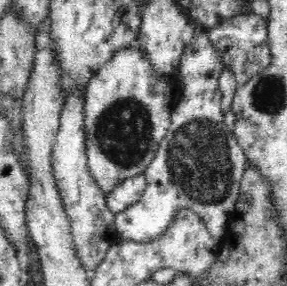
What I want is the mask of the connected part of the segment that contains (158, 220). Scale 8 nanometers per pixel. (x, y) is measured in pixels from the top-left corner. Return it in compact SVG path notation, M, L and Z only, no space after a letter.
M197 29L182 52L179 97L171 111L170 127L156 157L144 171L146 189L140 201L115 214L120 238L146 242L159 237L182 207L200 217L218 245L229 231L247 157L225 125L219 88L223 69L220 52L210 44L208 33Z

